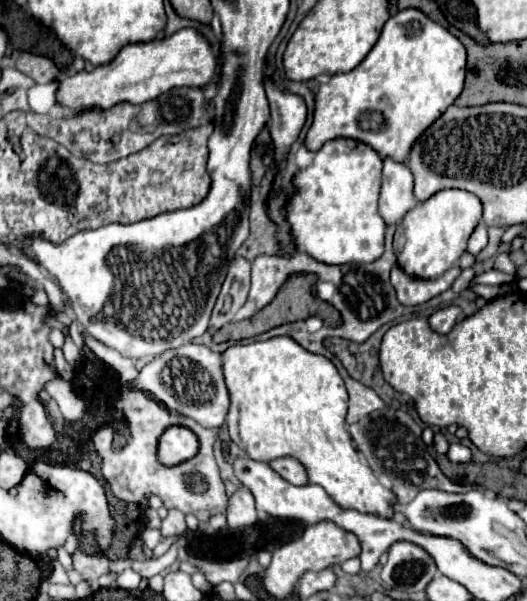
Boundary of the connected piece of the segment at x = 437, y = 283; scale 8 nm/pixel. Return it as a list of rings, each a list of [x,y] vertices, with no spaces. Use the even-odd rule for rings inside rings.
[[[396,263],[392,267],[392,285],[396,287],[396,295],[398,295],[400,303],[404,303],[404,305],[420,305],[420,303],[440,295],[442,291],[446,291],[456,281],[456,277],[460,273],[462,273],[462,269],[458,265],[454,265],[452,269],[448,269],[438,279],[420,279],[420,277],[408,275]]]

